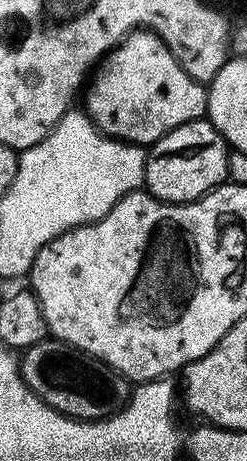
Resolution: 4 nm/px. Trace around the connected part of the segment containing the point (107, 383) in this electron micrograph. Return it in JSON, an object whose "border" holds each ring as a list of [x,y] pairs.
{"border":[[[42,340],[23,350],[19,362],[20,375],[30,391],[34,391],[34,395],[41,397],[51,409],[78,421],[107,419],[124,408],[132,395],[133,386],[128,378],[111,369],[105,361],[75,349],[65,341]]]}

